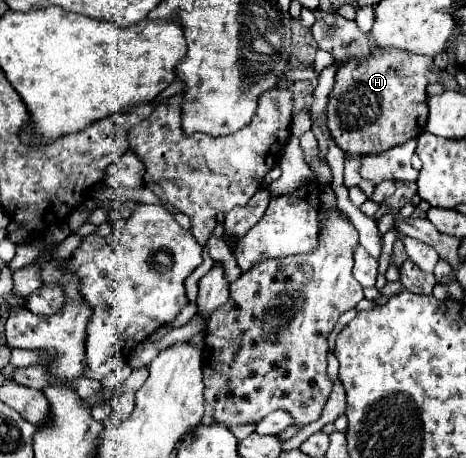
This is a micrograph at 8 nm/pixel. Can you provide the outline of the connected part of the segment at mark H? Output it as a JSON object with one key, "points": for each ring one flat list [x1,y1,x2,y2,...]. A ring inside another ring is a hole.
{"points":[[374,49,366,61,350,59,346,61,336,75,336,85,328,95,328,129,348,155,372,155,388,151,396,145,406,143,408,139,418,137,424,131,428,119,428,93,426,87,430,83,442,83,442,77,434,69,432,57,422,57,408,53,404,49]]}

